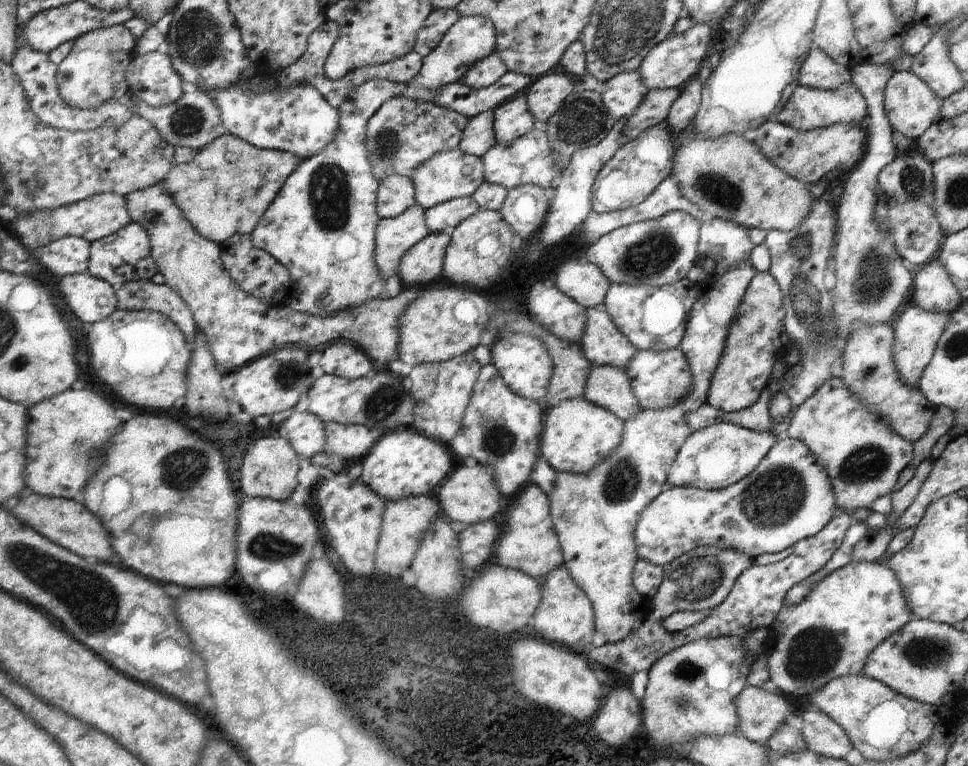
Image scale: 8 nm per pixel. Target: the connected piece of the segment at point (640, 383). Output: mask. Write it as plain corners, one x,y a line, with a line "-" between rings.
679,348
663,351
639,350
625,371
642,410
666,410
678,404
678,400
686,398
694,388
690,364

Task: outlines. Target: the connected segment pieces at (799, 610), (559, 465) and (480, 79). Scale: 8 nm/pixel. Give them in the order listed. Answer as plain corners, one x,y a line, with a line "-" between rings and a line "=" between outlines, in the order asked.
851,561
816,582
805,600
778,612
766,643
770,680
786,696
810,696
835,678
862,676
870,652
912,618
902,584
884,561
=
584,397
566,400
554,408
545,409
540,455
556,472
590,472
618,448
624,427
625,422
620,418
=
494,51
484,60
478,60
474,66
470,66
466,76
462,77
462,81
470,88
480,90
500,80
502,75
508,71
502,58
498,56
498,52

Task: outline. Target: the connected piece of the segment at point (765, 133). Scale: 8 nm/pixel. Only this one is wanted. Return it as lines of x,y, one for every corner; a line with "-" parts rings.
763,122
756,128
756,138
753,141
758,150
788,176
801,180
806,185
818,182
826,174
840,167
856,166
866,152
866,132
863,125
834,124
828,128
811,131
801,131
790,128
780,122

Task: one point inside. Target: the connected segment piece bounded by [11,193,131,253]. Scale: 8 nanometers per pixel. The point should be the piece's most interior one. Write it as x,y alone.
99,216

